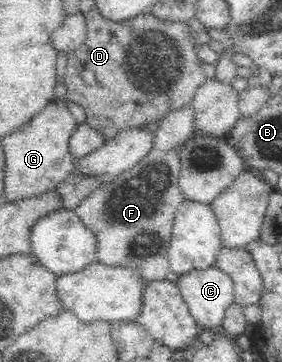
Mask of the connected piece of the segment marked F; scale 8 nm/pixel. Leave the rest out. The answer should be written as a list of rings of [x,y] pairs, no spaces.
[[[153,148],[139,163],[114,176],[112,181],[95,190],[75,210],[97,232],[97,261],[109,265],[129,264],[143,270],[149,281],[165,280],[170,270],[167,253],[171,247],[175,215],[186,198],[179,183],[181,173],[180,148]]]

